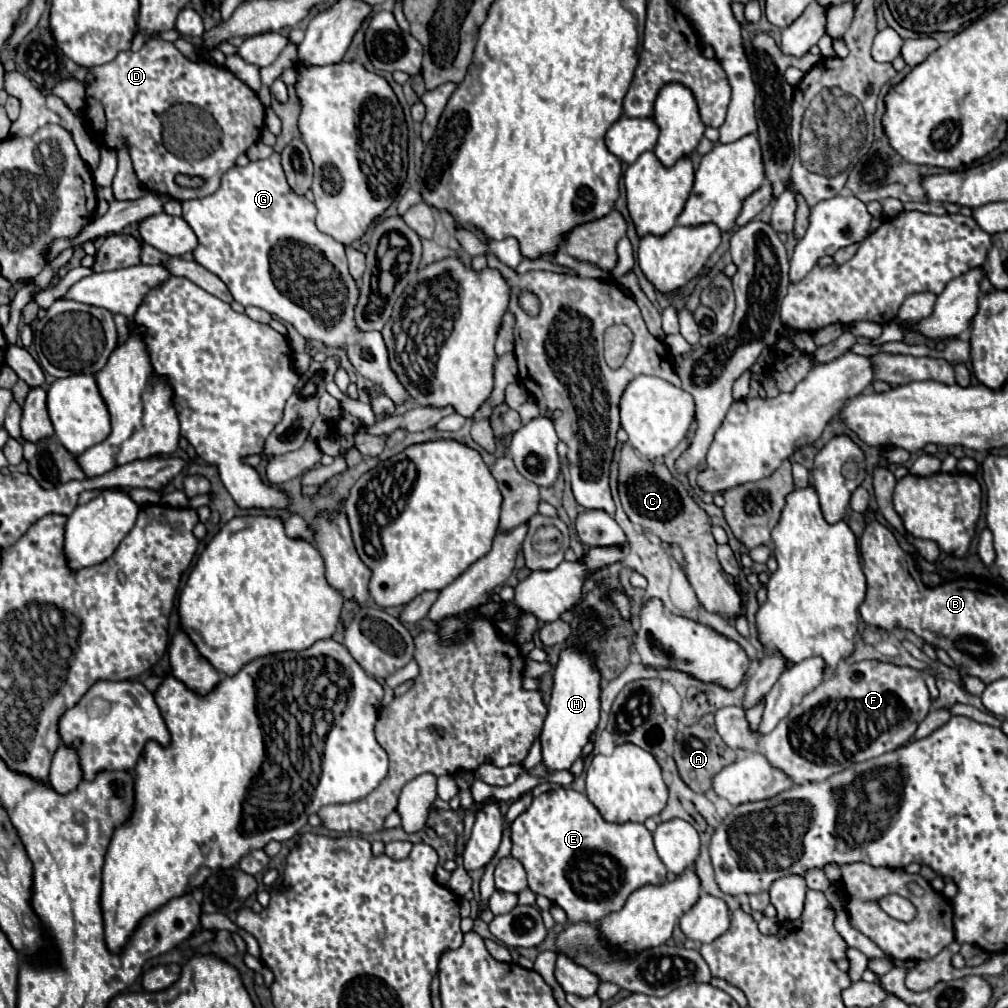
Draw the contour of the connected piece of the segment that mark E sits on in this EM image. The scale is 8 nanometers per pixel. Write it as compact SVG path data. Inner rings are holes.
M558 787L534 797L530 807L514 819L510 831L512 857L524 865L528 887L536 895L544 895L552 903L560 905L566 911L570 923L600 921L606 915L622 909L634 889L646 883L660 885L666 881L666 867L656 855L652 833L642 823L606 823L584 793L568 787Z

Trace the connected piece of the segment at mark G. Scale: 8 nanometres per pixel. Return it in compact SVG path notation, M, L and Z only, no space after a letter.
M270 155L264 161L248 163L246 167L232 167L222 175L220 189L204 199L184 201L184 219L194 229L198 237L198 247L194 251L194 261L218 275L230 289L232 297L240 305L254 305L260 307L282 321L294 325L294 329L310 339L322 341L330 347L344 349L348 353L350 363L354 369L376 383L396 405L412 401L404 385L396 379L388 363L388 351L380 331L356 331L354 321L354 307L358 303L358 287L346 267L346 253L344 245L318 231L314 217L316 205L302 195L296 195L286 181L286 175L280 165L280 155Z

